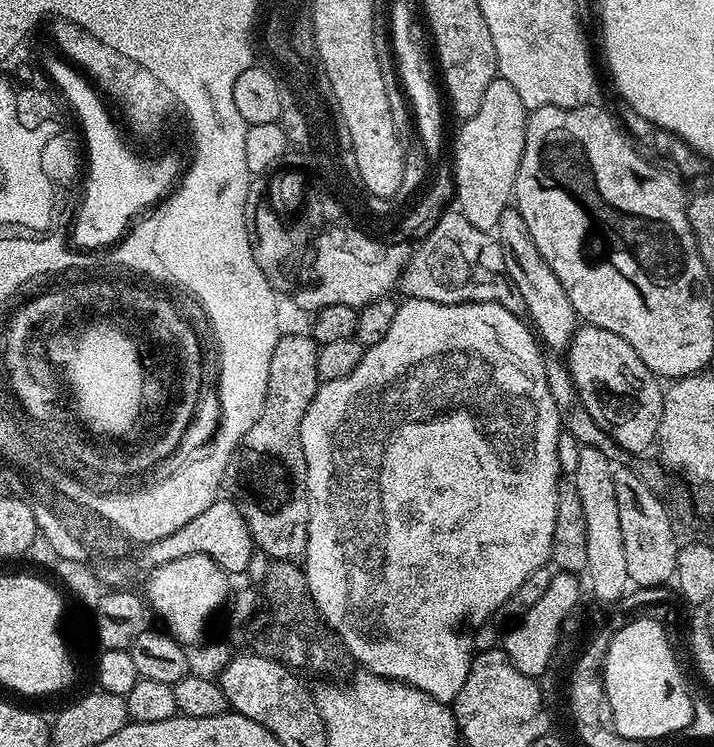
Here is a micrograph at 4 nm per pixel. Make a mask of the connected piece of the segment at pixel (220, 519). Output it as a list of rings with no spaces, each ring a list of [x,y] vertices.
[[[217,498],[198,518],[190,518],[182,530],[174,530],[166,538],[145,544],[139,549],[140,564],[145,570],[153,570],[170,563],[171,560],[186,558],[187,555],[208,555],[224,572],[234,574],[247,573],[248,563],[254,551],[252,535],[246,526],[246,518],[240,513],[240,507],[231,498]]]

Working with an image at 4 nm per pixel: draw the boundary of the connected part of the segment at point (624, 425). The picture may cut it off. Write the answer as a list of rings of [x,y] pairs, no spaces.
[[[581,323],[566,349],[566,363],[590,418],[610,434],[624,453],[644,452],[657,443],[665,389],[646,362],[634,354],[630,342],[610,334],[610,330]]]

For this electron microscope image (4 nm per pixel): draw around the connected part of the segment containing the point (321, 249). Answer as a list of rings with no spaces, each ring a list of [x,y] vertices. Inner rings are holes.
[[[335,228],[334,230],[326,230],[325,232],[321,232],[321,233],[319,233],[319,235],[316,236],[316,238],[317,238],[317,240],[316,240],[316,261],[314,261],[312,264],[313,270],[316,271],[316,281],[314,281],[313,284],[306,285],[305,288],[298,289],[296,292],[297,306],[300,308],[305,308],[305,310],[308,311],[309,314],[315,314],[315,313],[319,312],[320,309],[325,308],[326,306],[336,306],[337,304],[340,303],[340,300],[341,300],[341,303],[344,303],[346,306],[350,306],[351,308],[355,308],[355,309],[359,310],[359,309],[363,308],[364,305],[369,304],[370,302],[374,302],[375,300],[381,300],[383,296],[387,296],[387,295],[389,295],[389,293],[391,293],[393,291],[391,288],[395,289],[397,287],[397,285],[399,285],[400,276],[404,272],[405,260],[408,258],[408,256],[410,254],[410,248],[409,248],[409,245],[407,245],[407,243],[400,242],[400,244],[396,248],[390,248],[383,239],[377,238],[375,241],[365,240],[364,236],[357,235],[357,232],[347,231],[345,233],[343,231],[343,229],[337,229],[337,228]],[[338,277],[346,279],[346,282],[347,282],[346,286],[348,289],[350,289],[350,291],[348,291],[348,290],[344,291],[342,296],[340,296],[340,298],[339,298],[339,296],[336,296],[334,293],[328,292],[337,286]]]

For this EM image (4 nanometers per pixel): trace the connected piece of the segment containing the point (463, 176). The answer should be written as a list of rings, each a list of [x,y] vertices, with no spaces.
[[[497,78],[490,82],[490,86],[486,86],[486,95],[482,98],[482,106],[478,106],[478,114],[459,125],[461,128],[456,136],[454,163],[454,200],[459,212],[474,226],[478,226],[478,230],[492,232],[499,229],[500,216],[513,203],[516,175],[526,142],[529,111],[522,98],[518,98],[518,90],[514,90],[510,82]]]

